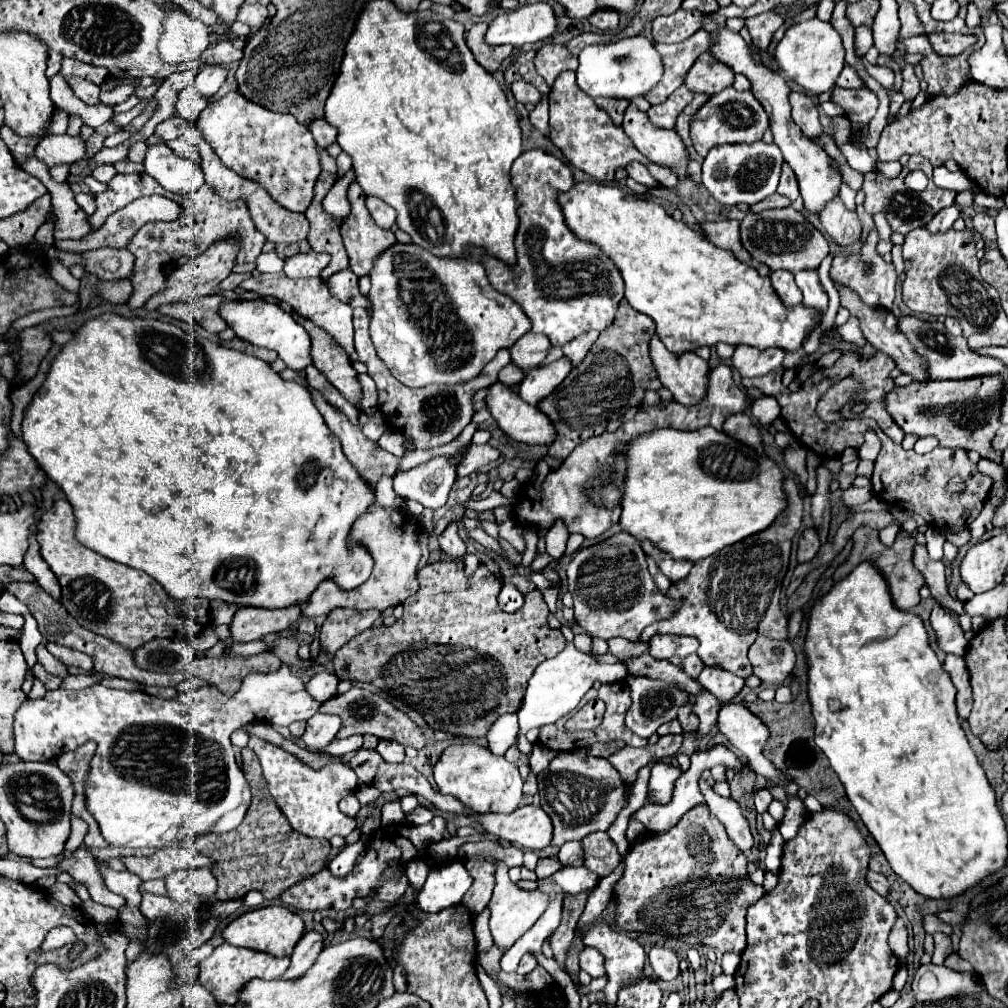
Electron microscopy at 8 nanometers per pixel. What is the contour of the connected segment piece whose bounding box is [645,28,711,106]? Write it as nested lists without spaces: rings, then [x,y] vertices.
[[[701,28],[691,38],[687,38],[687,42],[657,44],[655,46],[659,50],[661,60],[663,60],[665,72],[663,72],[663,78],[657,82],[655,90],[649,90],[645,94],[645,100],[651,106],[665,102],[669,98],[669,94],[675,92],[683,84],[685,74],[693,66],[693,62],[697,60],[697,56],[703,54],[703,52],[709,52],[711,38],[707,38],[707,36],[709,34]]]

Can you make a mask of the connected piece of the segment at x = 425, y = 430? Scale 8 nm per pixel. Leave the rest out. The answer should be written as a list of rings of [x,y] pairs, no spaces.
[[[365,308],[353,310],[353,326],[355,326],[355,350],[359,356],[359,362],[363,362],[367,366],[367,374],[377,384],[379,410],[383,412],[387,426],[397,428],[407,436],[407,440],[413,444],[413,450],[427,450],[427,448],[443,446],[443,444],[449,444],[451,440],[455,440],[475,414],[475,410],[473,410],[475,392],[495,384],[499,370],[511,362],[509,350],[499,350],[497,356],[481,370],[481,374],[475,380],[463,382],[459,386],[431,384],[431,386],[423,386],[423,388],[407,388],[391,376],[387,366],[383,366],[383,362],[375,354],[375,348],[373,348],[373,342],[369,336],[369,312]]]

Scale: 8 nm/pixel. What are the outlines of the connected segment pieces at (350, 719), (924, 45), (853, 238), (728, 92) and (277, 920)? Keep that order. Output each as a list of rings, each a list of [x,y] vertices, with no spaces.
[[[353,686],[349,692],[345,694],[339,694],[327,702],[323,702],[321,706],[321,712],[325,714],[337,714],[341,716],[343,720],[343,726],[337,734],[337,738],[349,738],[353,734],[371,734],[371,736],[377,736],[379,740],[395,740],[403,746],[411,746],[415,750],[421,750],[425,746],[425,736],[423,736],[423,730],[401,710],[397,710],[391,702],[387,702],[383,696],[375,694],[375,692],[369,692],[369,690],[363,690],[363,688],[357,688]]]
[[[976,27],[976,36],[978,42],[975,46],[961,53],[961,56],[955,58],[943,58],[937,56],[931,48],[925,36],[917,36],[917,38],[909,38],[907,40],[907,48],[909,52],[921,52],[925,54],[925,58],[921,60],[923,66],[923,74],[925,74],[925,82],[929,84],[929,94],[955,94],[955,90],[959,90],[959,86],[963,86],[963,82],[973,80],[970,74],[970,66],[967,56],[973,50],[981,48],[985,42],[983,28]]]
[[[833,198],[819,212],[821,224],[837,244],[855,244],[861,236],[861,222],[855,210],[847,210],[841,198]]]
[[[723,88],[719,94],[711,96],[711,100],[693,116],[691,122],[691,140],[695,150],[705,156],[713,146],[719,144],[737,144],[747,142],[753,144],[763,138],[763,132],[769,128],[769,118],[759,102],[755,102],[755,96],[745,90],[737,92],[735,88]]]
[[[265,906],[265,908],[245,912],[239,918],[235,918],[223,930],[223,938],[231,946],[243,946],[243,948],[253,948],[253,950],[267,952],[273,956],[285,956],[293,952],[295,944],[303,936],[303,930],[305,930],[305,924],[293,910],[285,906]]]

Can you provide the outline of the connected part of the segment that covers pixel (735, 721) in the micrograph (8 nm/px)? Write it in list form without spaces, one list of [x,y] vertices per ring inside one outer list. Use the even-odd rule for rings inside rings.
[[[725,704],[719,712],[717,728],[731,742],[731,746],[749,758],[749,764],[757,774],[775,782],[777,768],[761,752],[769,738],[769,730],[757,716],[753,716],[743,704]]]

